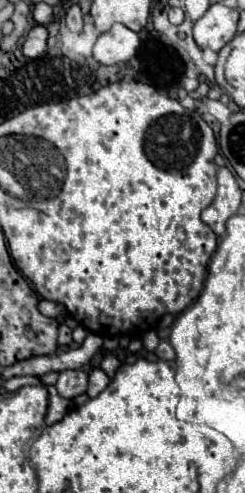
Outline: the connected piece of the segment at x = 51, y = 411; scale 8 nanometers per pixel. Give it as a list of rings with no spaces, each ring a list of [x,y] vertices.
[[[48,386],[48,390],[50,390],[50,406],[48,406],[48,416],[46,416],[46,426],[56,424],[58,420],[62,420],[62,416],[70,408],[70,402],[64,400],[62,396],[58,396],[58,392],[56,392],[54,386]]]

